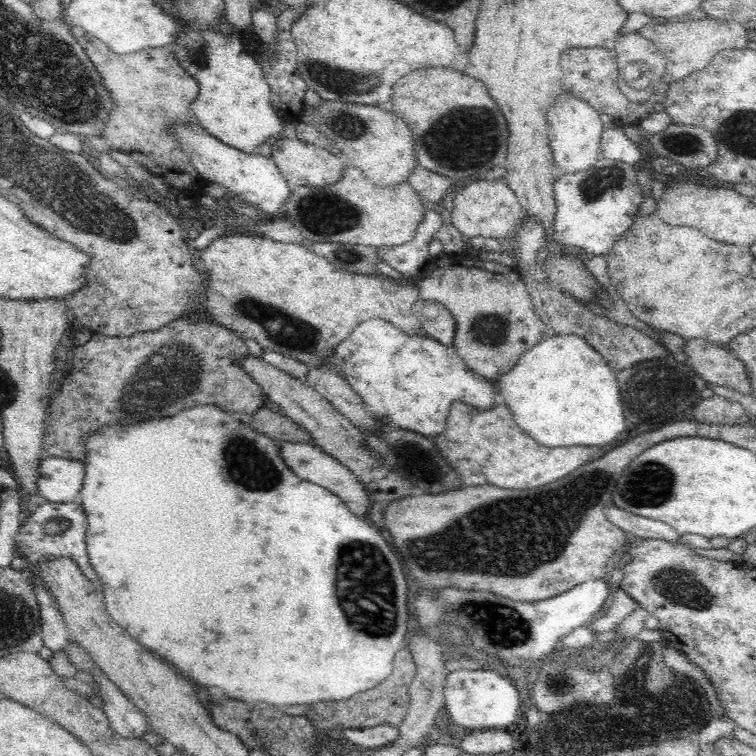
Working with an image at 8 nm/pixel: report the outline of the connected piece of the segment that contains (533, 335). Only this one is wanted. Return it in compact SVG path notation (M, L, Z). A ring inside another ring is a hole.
M431 258L416 279L419 286L419 298L443 304L452 313L456 321L453 345L456 347L458 356L476 374L485 376L493 383L505 372L508 372L529 348L552 335L551 329L541 321L535 310L534 301L526 289L527 279L524 279L516 268L506 265L500 267L504 272L482 270L482 266L476 268L452 266L452 262L432 268Z

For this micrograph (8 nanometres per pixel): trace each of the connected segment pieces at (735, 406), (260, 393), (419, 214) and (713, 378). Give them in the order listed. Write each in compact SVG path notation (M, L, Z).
M718 395L702 399L702 402L695 406L695 416L698 423L706 425L746 424L754 420L754 417L742 407L742 403Z
M186 316L158 330L138 332L132 336L94 334L90 340L71 351L69 362L73 365L72 370L46 410L42 448L46 455L84 463L90 436L112 422L130 426L152 418L174 416L184 408L206 404L215 404L236 416L244 412L254 416L264 407L267 396L262 387L241 368L239 360L246 355L250 354L245 339L233 330L216 322L191 322Z
M346 166L343 178L336 184L318 188L296 186L284 206L282 218L296 224L302 236L310 242L336 242L342 244L362 244L364 246L400 246L414 238L420 222L424 221L425 208L418 193L409 182L398 187L380 188L370 183L358 168Z
M692 338L686 340L684 353L688 356L688 364L709 384L751 394L752 385L744 363L722 345Z

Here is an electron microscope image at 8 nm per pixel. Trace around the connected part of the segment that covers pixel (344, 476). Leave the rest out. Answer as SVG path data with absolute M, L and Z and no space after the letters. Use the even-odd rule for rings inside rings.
M279 441L279 454L294 474L304 480L319 484L327 488L332 494L339 496L356 516L368 512L368 506L371 506L373 502L368 500L369 494L366 492L365 486L355 474L350 472L348 467L340 463L338 459L326 454L314 442Z

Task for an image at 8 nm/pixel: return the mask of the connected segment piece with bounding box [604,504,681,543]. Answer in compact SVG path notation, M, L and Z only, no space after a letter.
M606 506L604 513L612 524L627 532L629 537L638 539L664 539L676 543L680 533L672 530L672 526L664 524L662 520L650 520L617 506Z

